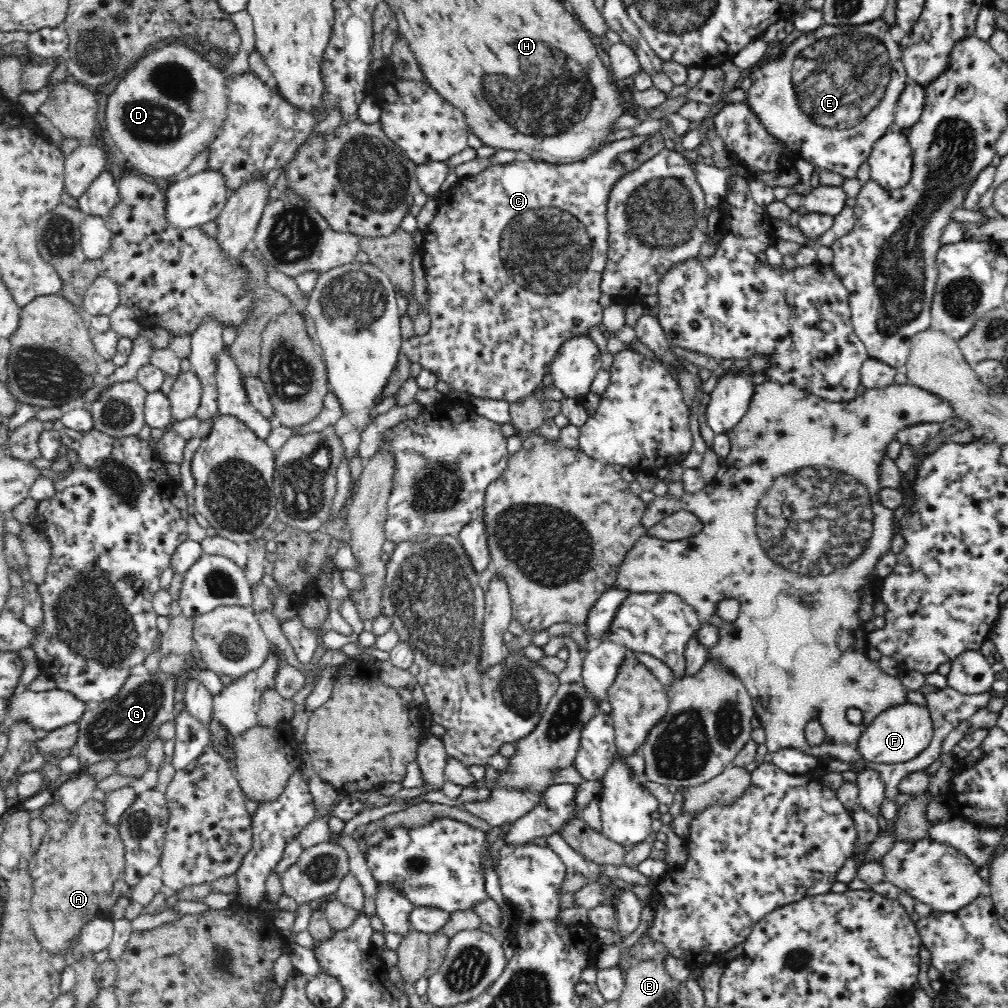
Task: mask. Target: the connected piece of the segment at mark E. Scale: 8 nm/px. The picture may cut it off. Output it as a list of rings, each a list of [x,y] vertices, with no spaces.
[[[882,18],[871,23],[857,25],[823,24],[812,32],[802,33],[791,44],[785,45],[784,50],[780,50],[777,56],[769,56],[745,74],[745,104],[748,104],[749,109],[756,114],[756,119],[760,121],[760,125],[768,131],[768,134],[782,140],[785,146],[788,146],[802,160],[810,162],[815,168],[837,172],[844,179],[857,178],[860,164],[869,157],[874,143],[889,131],[890,125],[894,122],[896,103],[906,88],[906,84],[909,83],[905,66],[901,60],[900,43],[892,39],[890,29]]]

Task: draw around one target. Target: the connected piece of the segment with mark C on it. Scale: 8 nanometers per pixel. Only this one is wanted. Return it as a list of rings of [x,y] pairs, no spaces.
[[[666,119],[656,123],[653,133],[632,135],[610,144],[600,147],[591,155],[582,160],[572,161],[566,164],[554,164],[546,161],[534,160],[522,157],[506,164],[492,163],[485,170],[477,174],[470,174],[458,178],[454,185],[442,193],[437,199],[437,211],[422,233],[423,239],[420,246],[420,254],[426,277],[426,292],[430,316],[430,330],[422,336],[412,336],[405,340],[401,346],[402,352],[411,362],[418,362],[424,369],[434,373],[438,380],[448,382],[452,390],[466,393],[470,398],[490,398],[491,400],[506,400],[506,402],[521,402],[534,393],[542,377],[550,373],[550,364],[560,349],[560,345],[572,336],[588,336],[590,326],[598,326],[602,322],[603,306],[598,303],[601,288],[599,282],[601,272],[607,263],[608,250],[608,221],[607,202],[614,183],[627,172],[640,168],[645,160],[656,156],[666,146],[666,132],[669,122]]]

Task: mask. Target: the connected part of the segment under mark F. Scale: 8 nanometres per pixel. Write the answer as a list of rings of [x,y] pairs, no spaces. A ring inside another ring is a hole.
[[[914,703],[902,704],[883,710],[864,729],[856,743],[862,760],[876,764],[900,764],[916,758],[933,738],[933,722],[927,707]]]

